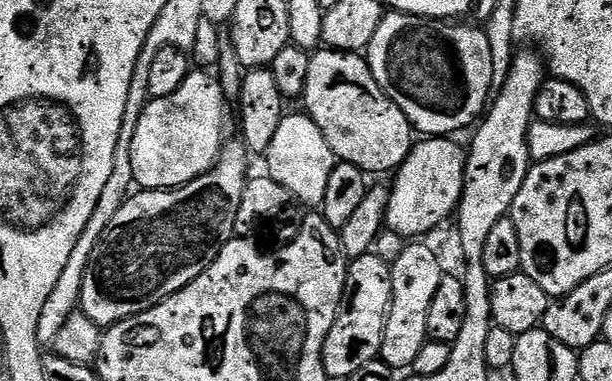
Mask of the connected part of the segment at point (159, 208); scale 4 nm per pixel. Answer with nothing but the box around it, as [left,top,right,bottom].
[80,138,248,330]

